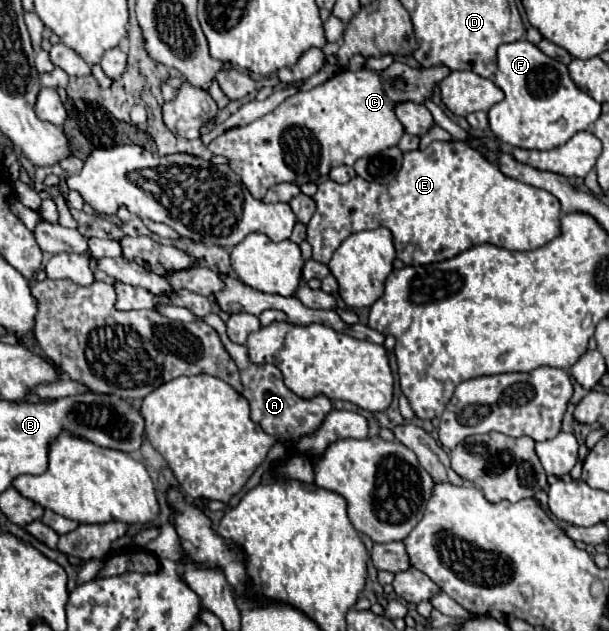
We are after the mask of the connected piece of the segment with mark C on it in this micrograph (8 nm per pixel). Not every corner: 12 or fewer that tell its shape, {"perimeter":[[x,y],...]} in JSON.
{"perimeter":[[341,70],[209,144],[259,200],[397,146],[451,70]]}

